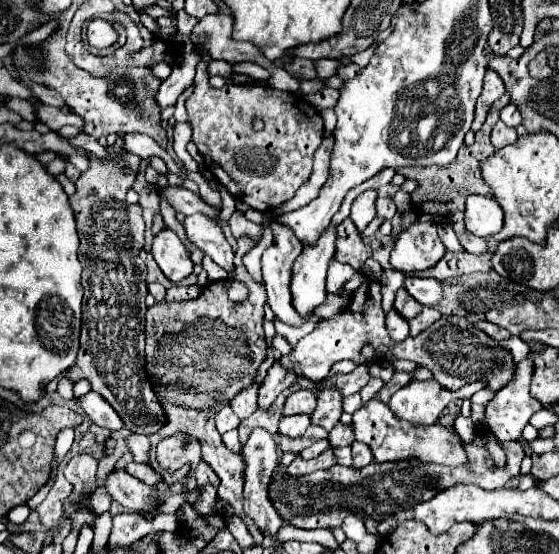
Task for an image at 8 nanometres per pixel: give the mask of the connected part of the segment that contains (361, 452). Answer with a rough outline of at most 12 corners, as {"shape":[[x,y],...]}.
{"shape":[[362,442],[352,444],[352,466],[364,468],[372,462],[372,452]]}

